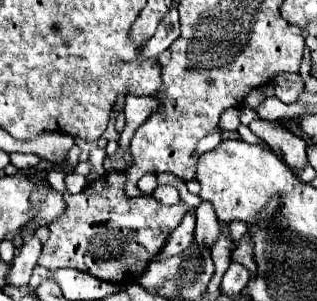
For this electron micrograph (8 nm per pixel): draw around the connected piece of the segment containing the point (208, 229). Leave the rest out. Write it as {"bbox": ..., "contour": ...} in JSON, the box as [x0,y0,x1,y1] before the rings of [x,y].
{"bbox":[195,203,221,245],"contour":[[[201,203],[195,209],[195,217],[197,217],[195,241],[205,243],[205,245],[213,245],[219,231],[221,231],[219,221],[215,221],[215,209],[211,209],[211,205],[207,205],[207,203]]]}

